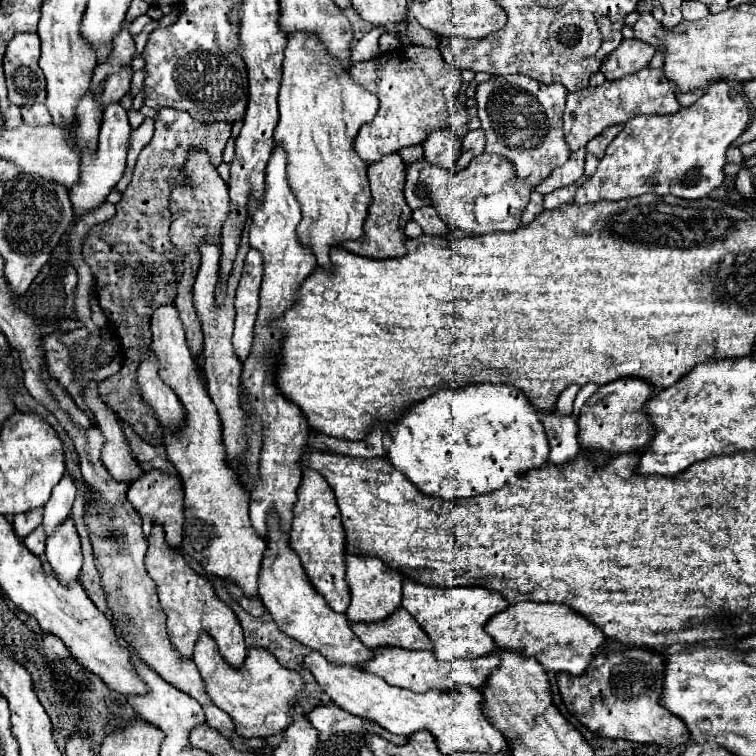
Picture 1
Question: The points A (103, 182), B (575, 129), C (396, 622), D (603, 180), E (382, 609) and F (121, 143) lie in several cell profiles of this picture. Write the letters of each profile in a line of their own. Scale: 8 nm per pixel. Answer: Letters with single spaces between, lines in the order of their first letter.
A F
B
C
D
E

